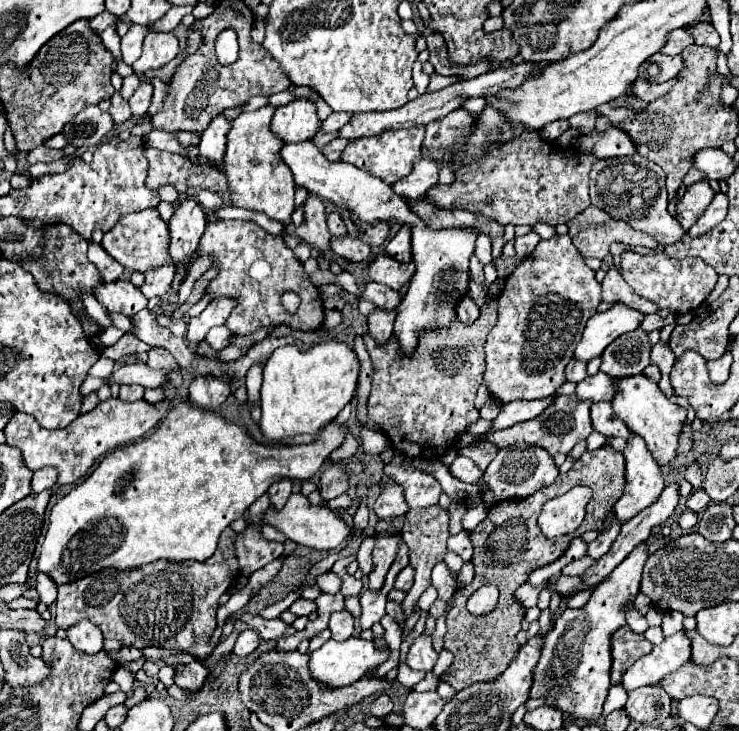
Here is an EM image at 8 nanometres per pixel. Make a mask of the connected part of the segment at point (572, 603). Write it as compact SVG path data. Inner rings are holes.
M585 589L585 591L579 591L571 597L567 597L567 607L583 607L589 601L591 593L593 593L593 589Z

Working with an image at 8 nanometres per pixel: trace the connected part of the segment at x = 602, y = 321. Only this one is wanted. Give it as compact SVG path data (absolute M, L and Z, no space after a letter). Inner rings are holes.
M615 305L605 313L595 313L585 327L585 333L573 353L577 361L591 361L603 353L603 349L613 343L619 335L637 329L643 315L627 305Z

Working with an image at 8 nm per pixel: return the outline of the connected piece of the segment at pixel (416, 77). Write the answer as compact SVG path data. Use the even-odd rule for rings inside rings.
M416 61L413 65L413 81L420 95L425 94L428 87L430 76L422 72L422 64L420 61Z

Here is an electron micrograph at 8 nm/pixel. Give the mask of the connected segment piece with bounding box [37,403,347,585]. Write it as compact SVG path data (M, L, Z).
M179 403L169 409L157 431L105 455L85 481L55 503L49 515L47 535L41 545L37 573L47 573L55 585L65 585L107 567L131 571L157 559L205 561L213 555L221 531L239 519L273 481L279 481L281 477L297 481L313 477L329 453L343 443L345 435L347 429L329 423L319 433L319 439L309 445L261 445L255 443L243 427L223 421L213 411Z

